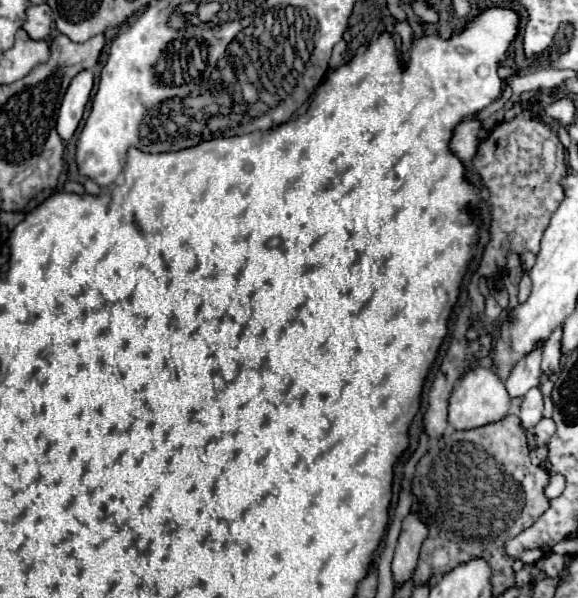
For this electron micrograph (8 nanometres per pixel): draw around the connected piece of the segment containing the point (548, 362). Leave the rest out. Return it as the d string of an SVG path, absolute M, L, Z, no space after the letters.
M562 328L554 330L554 334L542 346L542 374L544 376L552 376L560 370L560 358L562 358L560 338L562 338Z

